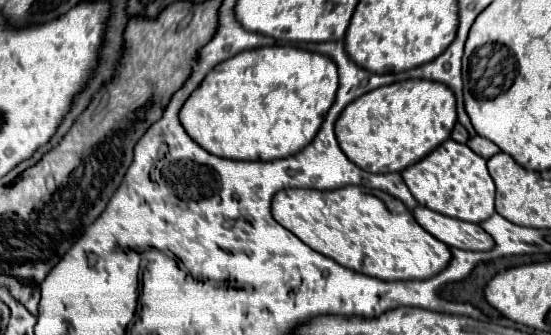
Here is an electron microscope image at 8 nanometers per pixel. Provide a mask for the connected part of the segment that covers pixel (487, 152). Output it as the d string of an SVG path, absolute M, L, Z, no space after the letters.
M473 137L467 141L467 145L477 153L481 155L483 159L491 159L495 153L499 153L499 147L495 147L495 143L487 141L485 137Z

